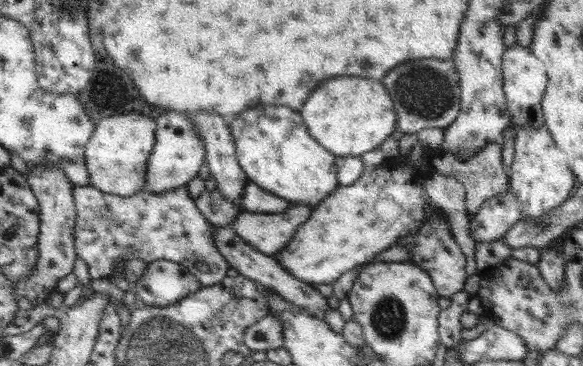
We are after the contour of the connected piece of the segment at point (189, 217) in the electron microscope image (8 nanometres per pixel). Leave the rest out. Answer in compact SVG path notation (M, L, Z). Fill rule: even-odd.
M92 184L75 186L75 204L77 208L75 250L88 266L92 279L109 278L116 272L119 263L133 258L140 258L147 264L160 259L176 262L195 273L204 287L223 282L227 278L227 272L230 273L231 265L220 252L214 236L214 230L218 225L209 221L204 213L200 212L196 199L186 185L160 194L144 190L134 196L108 194L98 190ZM200 263L208 264L210 271L204 272L198 268Z

